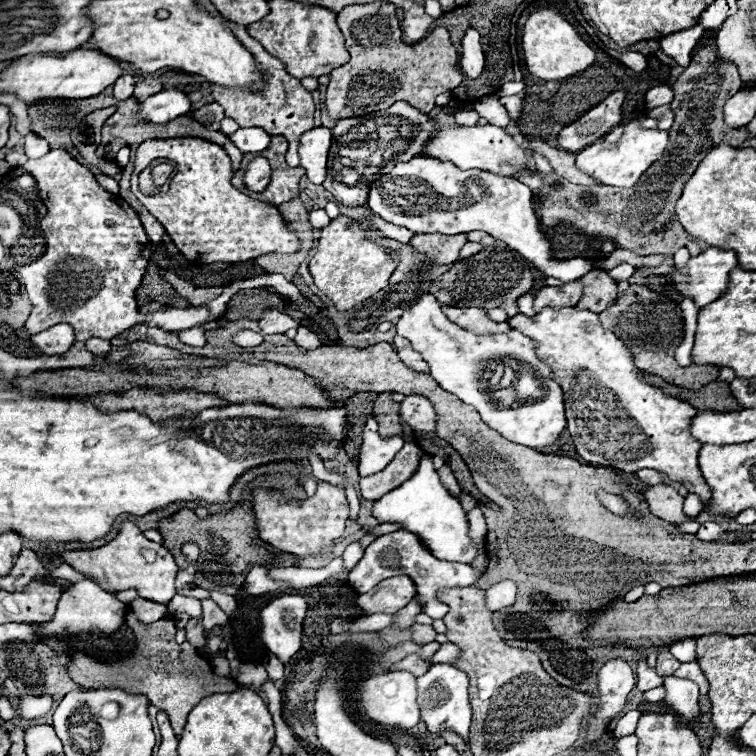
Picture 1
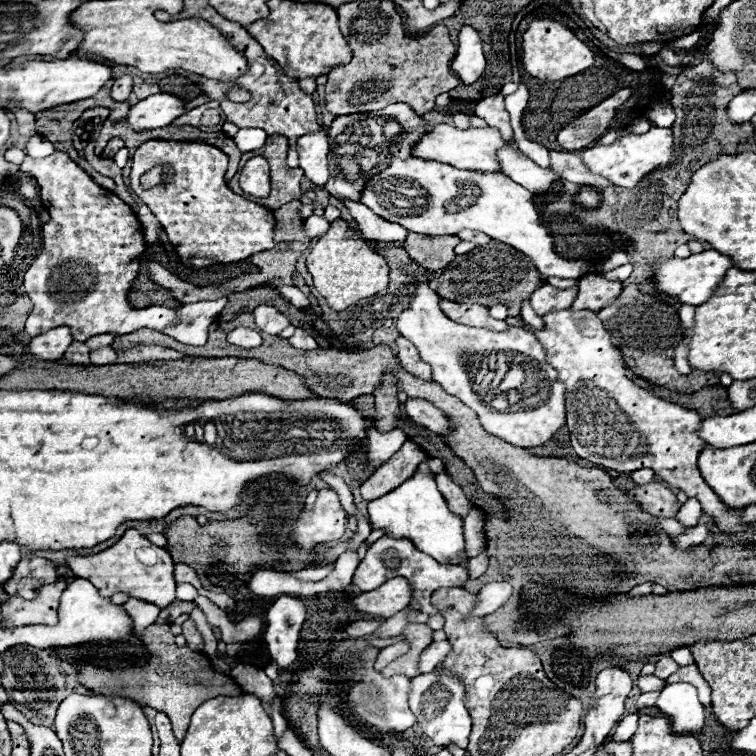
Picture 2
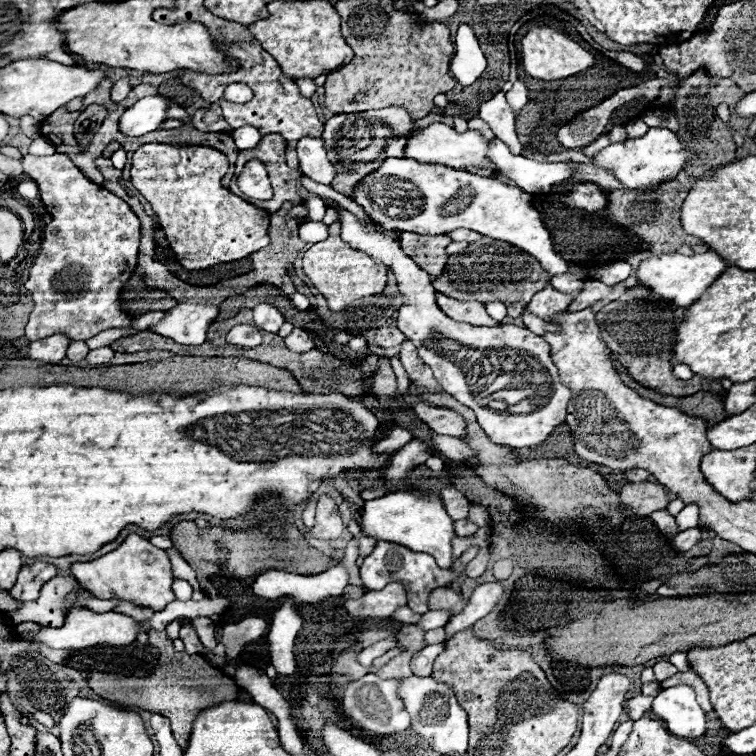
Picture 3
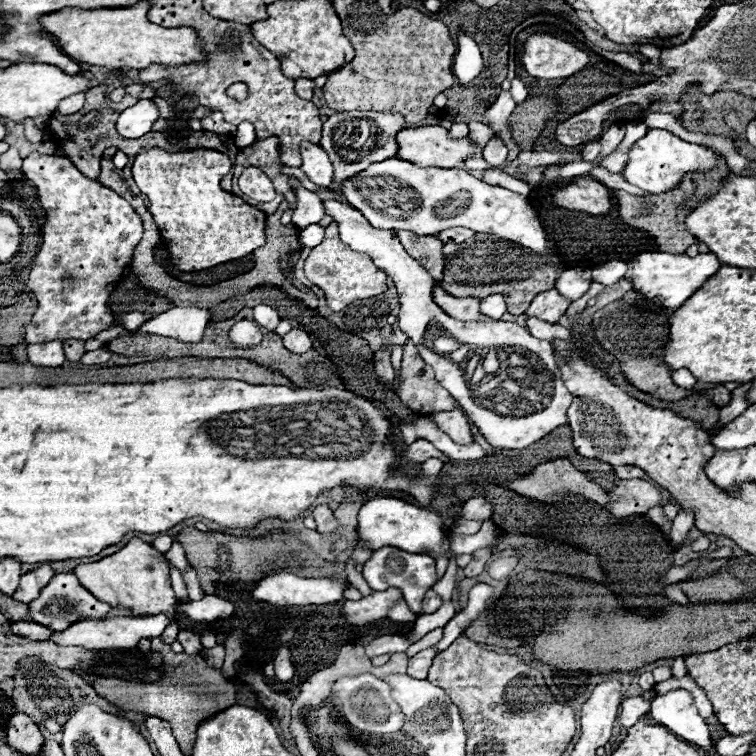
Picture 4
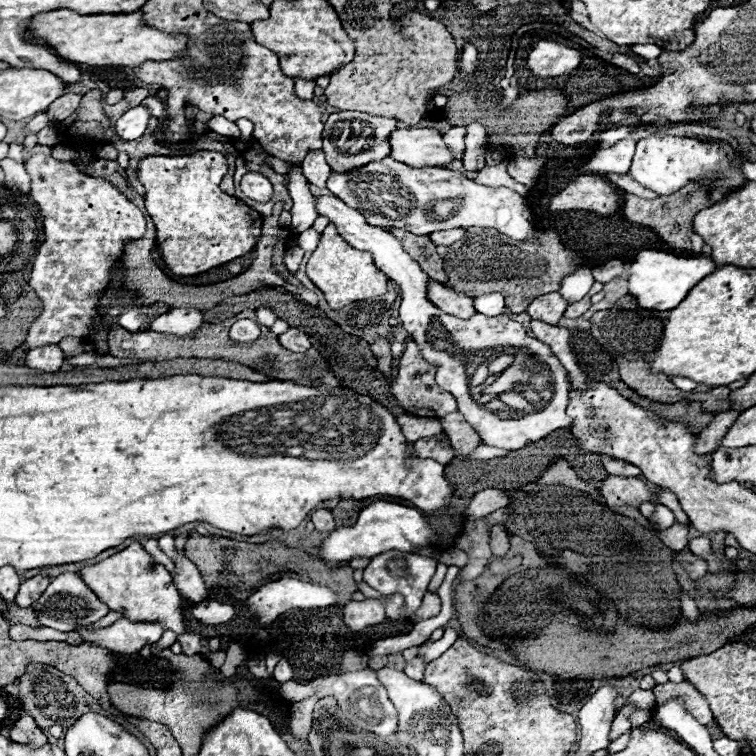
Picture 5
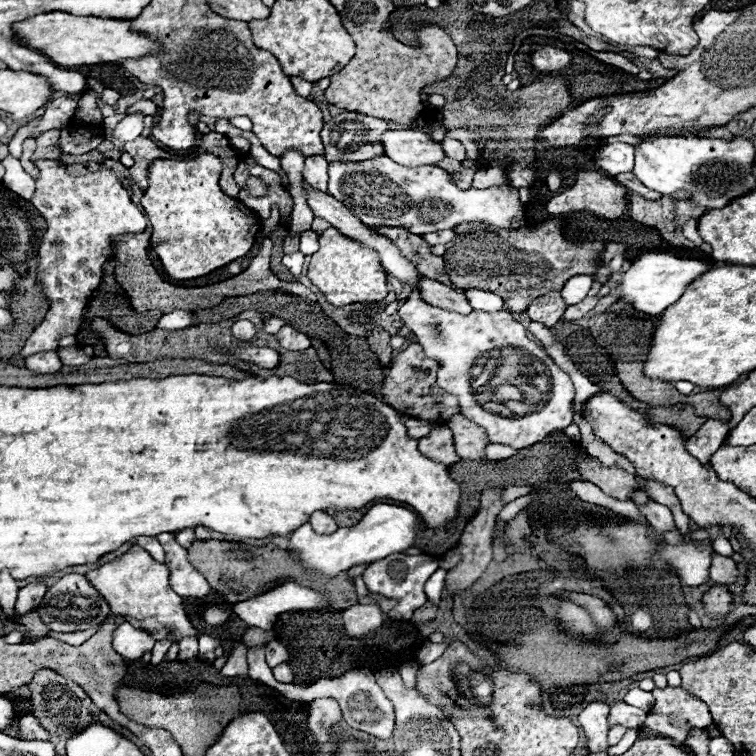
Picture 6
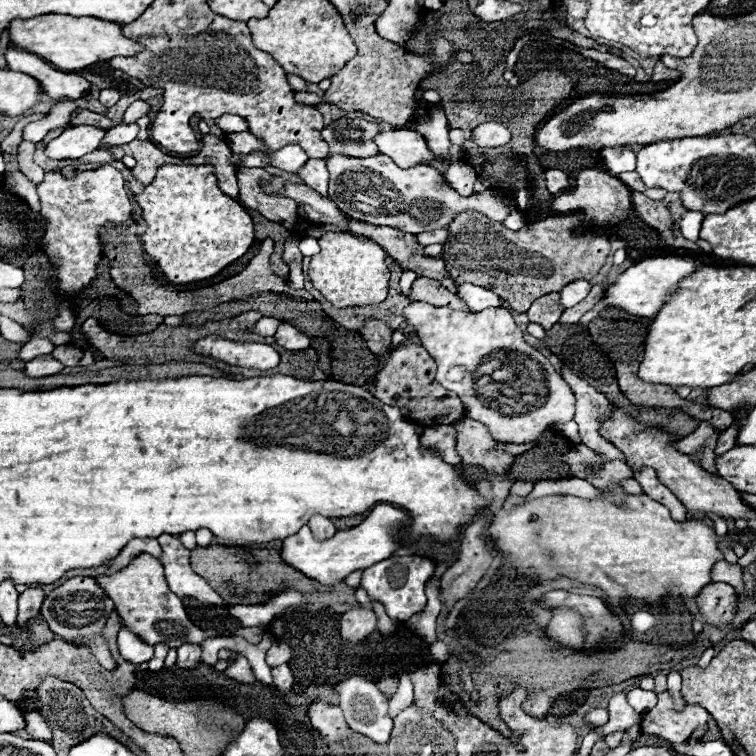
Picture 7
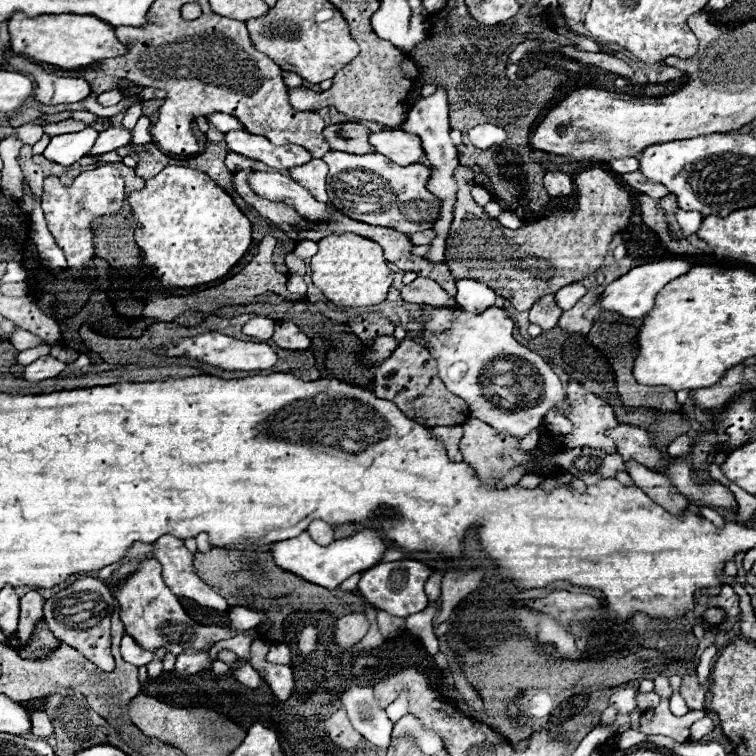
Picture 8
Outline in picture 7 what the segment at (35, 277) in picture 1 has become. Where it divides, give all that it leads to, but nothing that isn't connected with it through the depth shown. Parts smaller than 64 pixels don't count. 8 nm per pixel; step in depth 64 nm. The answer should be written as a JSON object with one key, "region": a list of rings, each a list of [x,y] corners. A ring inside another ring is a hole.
{"region":[[[104,164],[96,170],[80,172],[74,178],[64,178],[60,172],[46,172],[42,184],[38,186],[38,196],[42,202],[42,218],[46,220],[46,256],[50,258],[50,264],[56,270],[58,284],[60,284],[60,296],[62,306],[60,314],[54,318],[54,328],[60,332],[68,332],[74,326],[74,312],[70,304],[70,296],[86,288],[96,278],[96,264],[102,258],[102,246],[98,240],[98,232],[104,224],[132,224],[134,212],[130,198],[124,190],[122,174],[112,168],[110,164]],[[32,336],[32,340],[30,340],[26,346],[22,346],[22,350],[20,350],[20,360],[28,362],[28,360],[32,360],[32,358],[36,358],[36,356],[50,354],[52,350],[54,350],[54,344],[52,344],[52,342],[48,342],[46,338],[40,338],[40,336]]]}

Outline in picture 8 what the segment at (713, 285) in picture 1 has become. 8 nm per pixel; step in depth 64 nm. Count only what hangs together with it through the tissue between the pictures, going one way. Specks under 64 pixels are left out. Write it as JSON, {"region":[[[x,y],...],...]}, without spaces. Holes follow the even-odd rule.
{"region":[[[662,260],[662,262],[652,262],[652,264],[642,264],[632,268],[628,274],[620,276],[618,280],[610,282],[604,292],[598,298],[600,310],[606,312],[616,312],[624,318],[642,318],[646,316],[652,306],[654,306],[654,296],[660,288],[664,288],[670,280],[686,274],[692,268],[692,264],[688,260]]]}

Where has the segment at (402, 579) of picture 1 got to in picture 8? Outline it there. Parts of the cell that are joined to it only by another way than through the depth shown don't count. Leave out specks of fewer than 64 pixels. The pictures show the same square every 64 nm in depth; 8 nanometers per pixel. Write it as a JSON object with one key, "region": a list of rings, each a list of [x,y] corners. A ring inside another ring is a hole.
{"region":[[[348,614],[344,618],[340,618],[336,622],[336,632],[334,632],[334,642],[340,650],[346,650],[350,646],[354,646],[356,642],[360,642],[364,638],[364,634],[368,632],[368,620],[366,614]]]}

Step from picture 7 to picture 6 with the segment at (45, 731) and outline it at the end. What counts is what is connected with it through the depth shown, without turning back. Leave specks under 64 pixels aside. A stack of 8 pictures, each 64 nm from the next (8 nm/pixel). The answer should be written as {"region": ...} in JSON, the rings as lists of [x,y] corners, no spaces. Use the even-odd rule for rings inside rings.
{"region":[[[26,714],[20,718],[20,736],[22,740],[50,740],[50,734],[38,724],[38,720],[32,714]]]}

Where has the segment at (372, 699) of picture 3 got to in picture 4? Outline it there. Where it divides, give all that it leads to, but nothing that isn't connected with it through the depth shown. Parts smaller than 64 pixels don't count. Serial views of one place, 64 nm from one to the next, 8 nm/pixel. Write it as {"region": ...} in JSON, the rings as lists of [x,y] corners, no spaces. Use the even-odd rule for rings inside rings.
{"region":[[[358,674],[358,676],[342,676],[332,684],[332,694],[336,694],[342,700],[342,714],[352,726],[364,732],[398,732],[404,724],[404,716],[398,708],[398,704],[390,696],[390,686],[372,676],[372,674]]]}

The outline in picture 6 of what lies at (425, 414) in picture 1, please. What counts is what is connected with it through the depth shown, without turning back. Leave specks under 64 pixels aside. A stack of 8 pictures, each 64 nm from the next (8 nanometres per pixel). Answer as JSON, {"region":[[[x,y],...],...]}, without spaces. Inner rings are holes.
{"region":[[[456,414],[446,424],[454,432],[456,452],[464,460],[488,460],[484,456],[484,448],[488,444],[488,436],[484,428],[478,424],[472,424],[472,420],[464,418],[462,414]]]}

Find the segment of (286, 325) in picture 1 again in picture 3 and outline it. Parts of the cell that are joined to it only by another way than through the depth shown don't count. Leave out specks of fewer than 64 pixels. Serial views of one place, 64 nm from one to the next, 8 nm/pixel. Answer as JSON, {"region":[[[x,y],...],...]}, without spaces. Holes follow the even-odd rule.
{"region":[[[258,304],[258,306],[254,306],[254,324],[260,330],[276,334],[278,328],[284,324],[284,318],[282,318],[282,314],[274,306]]]}

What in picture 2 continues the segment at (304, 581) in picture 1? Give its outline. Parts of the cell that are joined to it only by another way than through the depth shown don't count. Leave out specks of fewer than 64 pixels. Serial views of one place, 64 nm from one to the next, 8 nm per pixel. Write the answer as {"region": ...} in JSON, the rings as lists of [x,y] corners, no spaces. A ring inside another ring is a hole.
{"region":[[[326,564],[320,568],[308,568],[308,570],[298,570],[298,572],[290,572],[292,576],[300,578],[300,580],[320,580],[324,578],[330,570],[334,570],[334,564]]]}

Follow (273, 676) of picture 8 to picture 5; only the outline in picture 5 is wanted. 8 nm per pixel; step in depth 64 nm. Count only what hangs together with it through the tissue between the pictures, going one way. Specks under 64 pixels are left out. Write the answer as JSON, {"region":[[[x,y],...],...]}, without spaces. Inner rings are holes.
{"region":[[[282,658],[282,660],[276,664],[272,676],[274,676],[276,682],[288,682],[288,680],[292,680],[292,666],[288,664],[288,660]]]}

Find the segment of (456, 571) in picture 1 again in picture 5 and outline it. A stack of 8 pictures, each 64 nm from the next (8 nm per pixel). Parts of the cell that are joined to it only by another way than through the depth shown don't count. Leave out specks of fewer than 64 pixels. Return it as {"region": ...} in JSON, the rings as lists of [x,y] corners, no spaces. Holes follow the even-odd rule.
{"region":[[[384,552],[376,558],[370,560],[370,564],[364,568],[364,582],[378,590],[384,596],[392,596],[392,594],[402,594],[404,596],[404,606],[402,606],[402,614],[404,616],[412,616],[420,604],[422,598],[426,594],[426,588],[436,572],[436,558],[430,556],[416,556],[416,554],[406,554],[406,552]]]}

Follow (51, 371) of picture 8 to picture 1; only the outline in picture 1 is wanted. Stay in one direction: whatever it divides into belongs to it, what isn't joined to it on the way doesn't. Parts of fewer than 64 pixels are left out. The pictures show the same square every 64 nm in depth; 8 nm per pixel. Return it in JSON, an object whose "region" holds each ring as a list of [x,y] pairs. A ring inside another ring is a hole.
{"region":[[[56,324],[56,326],[32,336],[32,344],[44,356],[64,354],[74,344],[74,330],[70,324]]]}

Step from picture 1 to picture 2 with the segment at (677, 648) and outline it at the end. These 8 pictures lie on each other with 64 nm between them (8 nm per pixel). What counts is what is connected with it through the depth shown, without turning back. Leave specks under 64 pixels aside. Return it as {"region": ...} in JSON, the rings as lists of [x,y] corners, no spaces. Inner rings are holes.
{"region":[[[678,648],[678,650],[674,650],[670,656],[672,656],[672,660],[674,660],[678,666],[688,666],[688,664],[694,662],[690,648]]]}

